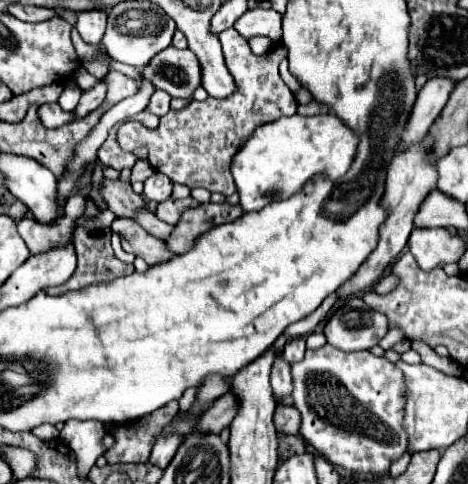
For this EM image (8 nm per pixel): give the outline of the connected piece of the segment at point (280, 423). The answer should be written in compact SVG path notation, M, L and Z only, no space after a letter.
M277 404L275 414L273 414L273 422L275 422L277 432L297 434L299 432L299 410L295 410L295 406Z

